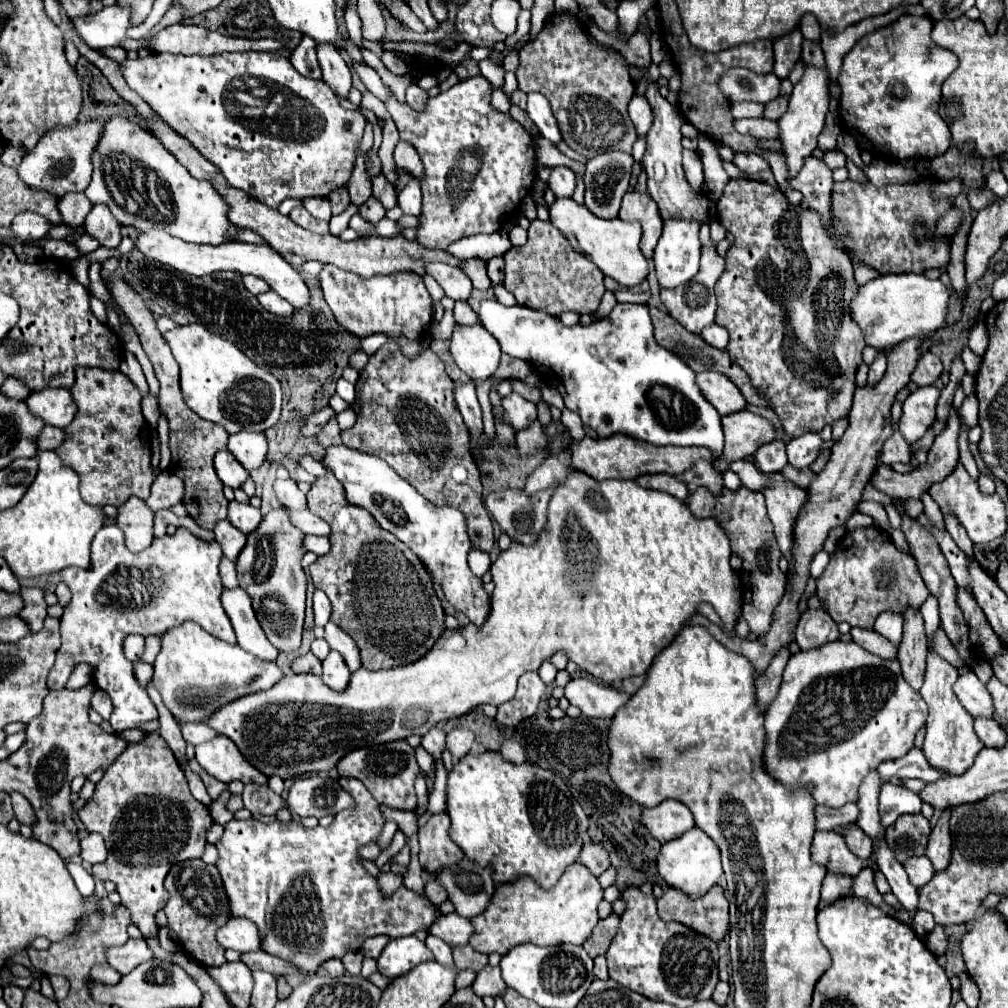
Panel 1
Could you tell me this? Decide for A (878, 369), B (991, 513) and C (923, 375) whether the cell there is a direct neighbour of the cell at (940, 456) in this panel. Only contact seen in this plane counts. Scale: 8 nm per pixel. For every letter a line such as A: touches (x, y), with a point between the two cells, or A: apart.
A: apart
B: touches (945, 477)
C: apart

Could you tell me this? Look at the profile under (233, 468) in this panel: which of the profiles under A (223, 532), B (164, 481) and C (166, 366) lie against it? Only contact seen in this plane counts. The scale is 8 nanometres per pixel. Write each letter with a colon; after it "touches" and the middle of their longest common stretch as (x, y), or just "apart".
A: apart
B: apart
C: touches (214, 467)

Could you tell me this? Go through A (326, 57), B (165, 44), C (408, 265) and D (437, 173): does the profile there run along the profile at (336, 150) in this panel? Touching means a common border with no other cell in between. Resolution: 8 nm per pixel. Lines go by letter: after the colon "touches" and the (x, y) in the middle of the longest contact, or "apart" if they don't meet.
A: touches (329, 86)
B: touches (216, 53)
C: touches (191, 143)
D: apart

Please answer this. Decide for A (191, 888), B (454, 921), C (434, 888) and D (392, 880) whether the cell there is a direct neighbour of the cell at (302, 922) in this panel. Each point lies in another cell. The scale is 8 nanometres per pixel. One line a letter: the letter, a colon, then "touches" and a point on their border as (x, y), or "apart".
A: touches (224, 889)
B: touches (433, 922)
C: touches (430, 901)
D: touches (381, 892)

